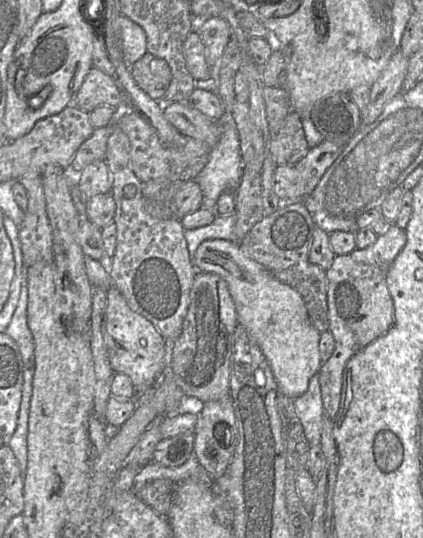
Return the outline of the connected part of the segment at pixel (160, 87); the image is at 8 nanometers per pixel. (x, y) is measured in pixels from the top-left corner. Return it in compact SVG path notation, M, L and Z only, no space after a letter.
M149 52L130 66L130 72L139 88L158 102L162 100L172 79L168 64Z

